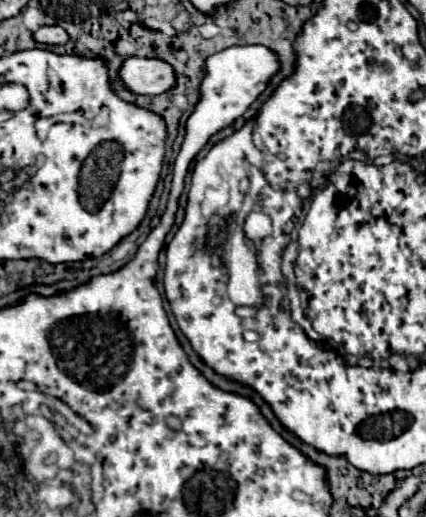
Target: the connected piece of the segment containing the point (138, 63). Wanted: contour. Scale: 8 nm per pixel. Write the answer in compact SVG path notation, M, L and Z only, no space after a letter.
M127 58L119 68L119 78L133 94L157 96L175 86L173 68L155 58Z

